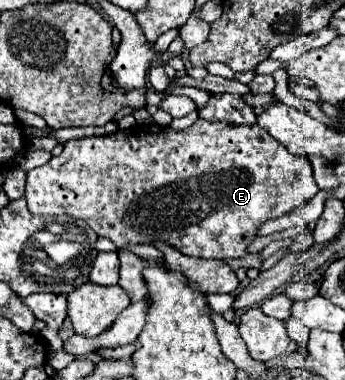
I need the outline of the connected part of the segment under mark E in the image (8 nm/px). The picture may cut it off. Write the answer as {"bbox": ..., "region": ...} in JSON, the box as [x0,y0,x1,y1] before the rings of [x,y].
{"bbox":[25,118,319,260],"region":[[[197,118],[193,126],[179,132],[169,126],[135,124],[109,136],[69,140],[63,154],[27,172],[25,202],[35,216],[69,214],[85,220],[119,250],[127,244],[153,244],[161,240],[187,256],[223,260],[245,256],[247,246],[255,240],[255,232],[263,222],[303,206],[319,190],[309,160],[287,152],[259,124],[227,126],[227,122]]]}

